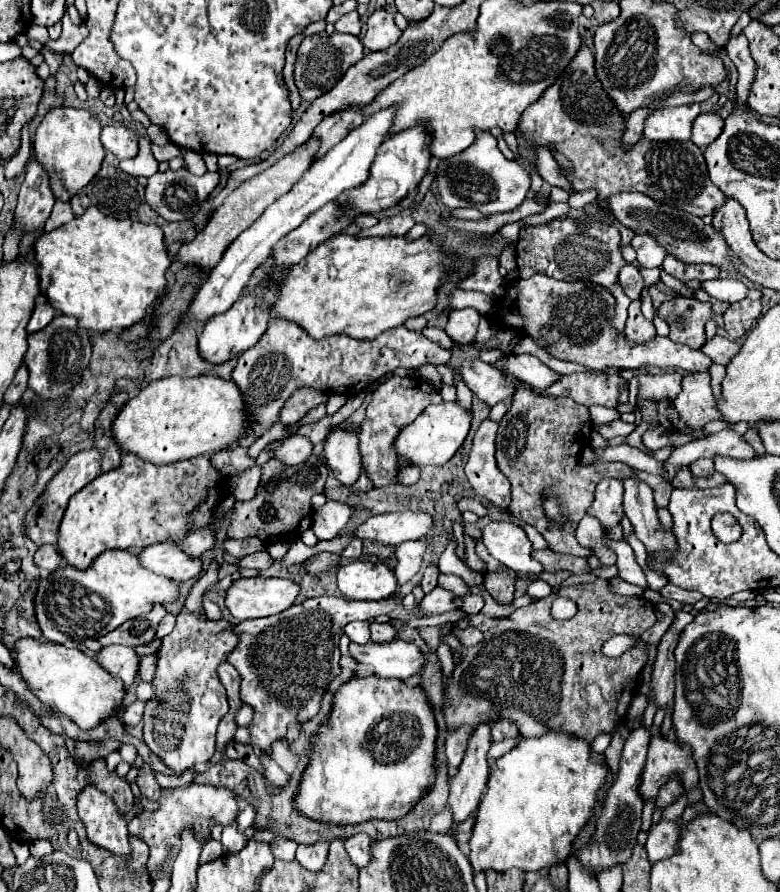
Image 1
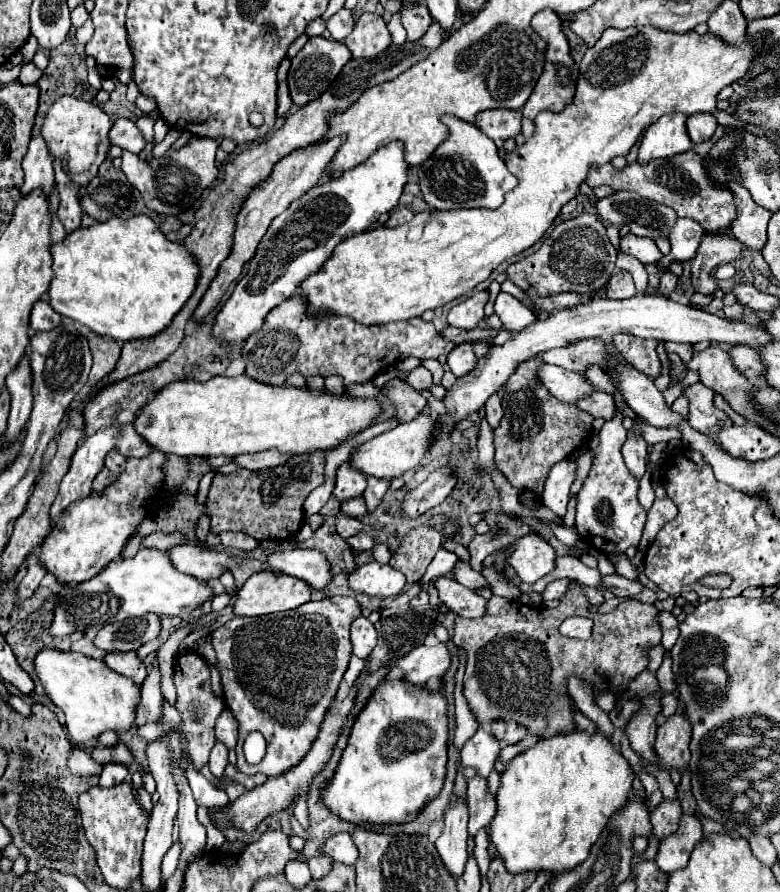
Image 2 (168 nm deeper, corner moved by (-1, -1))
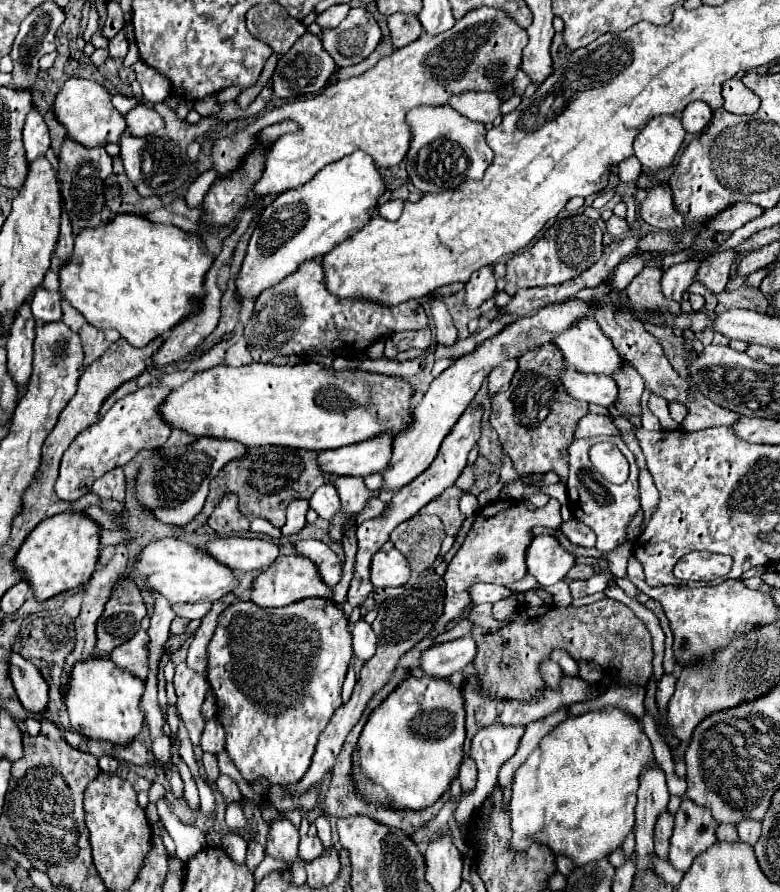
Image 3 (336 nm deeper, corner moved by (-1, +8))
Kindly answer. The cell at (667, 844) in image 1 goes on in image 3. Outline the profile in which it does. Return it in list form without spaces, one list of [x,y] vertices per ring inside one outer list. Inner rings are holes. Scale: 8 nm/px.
[[[682,798],[674,816],[674,832],[670,838],[670,864],[686,872],[694,858],[716,844],[718,822],[706,806],[696,806],[692,800]]]

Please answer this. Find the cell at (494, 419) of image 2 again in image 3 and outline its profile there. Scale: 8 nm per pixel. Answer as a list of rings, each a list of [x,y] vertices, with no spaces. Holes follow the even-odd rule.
[[[504,360],[504,362],[500,362],[500,366],[496,366],[496,370],[492,370],[492,374],[488,376],[490,396],[494,396],[502,388],[506,388],[506,384],[512,380],[512,374],[516,372],[516,368],[518,368],[518,360]]]

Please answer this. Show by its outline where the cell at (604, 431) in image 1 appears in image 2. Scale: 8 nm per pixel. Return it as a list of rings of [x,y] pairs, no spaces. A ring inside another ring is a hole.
[[[638,425],[638,433],[644,437],[644,441],[648,443],[648,447],[652,447],[652,445],[656,445],[656,443],[660,443],[660,441],[672,441],[672,439],[676,439],[676,437],[680,437],[680,433],[678,433],[678,429],[656,429],[656,427],[652,427],[652,425]]]

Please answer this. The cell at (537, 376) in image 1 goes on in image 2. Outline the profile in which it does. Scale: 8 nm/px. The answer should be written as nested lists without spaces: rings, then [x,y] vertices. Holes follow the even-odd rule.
[[[542,363],[536,375],[540,383],[544,383],[544,387],[560,401],[574,403],[578,397],[584,397],[592,391],[592,387],[578,373],[564,371],[564,367]]]

